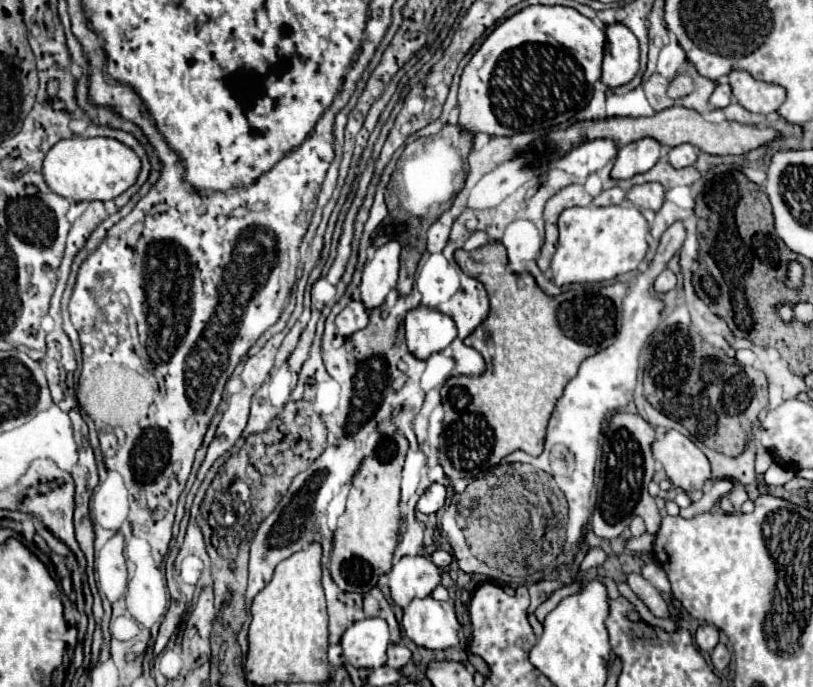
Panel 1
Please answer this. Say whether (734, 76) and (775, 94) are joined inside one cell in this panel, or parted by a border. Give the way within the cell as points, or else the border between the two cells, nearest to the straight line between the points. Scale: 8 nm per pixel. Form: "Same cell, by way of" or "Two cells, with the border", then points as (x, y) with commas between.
Same cell, by way of (743, 78), (756, 85)

